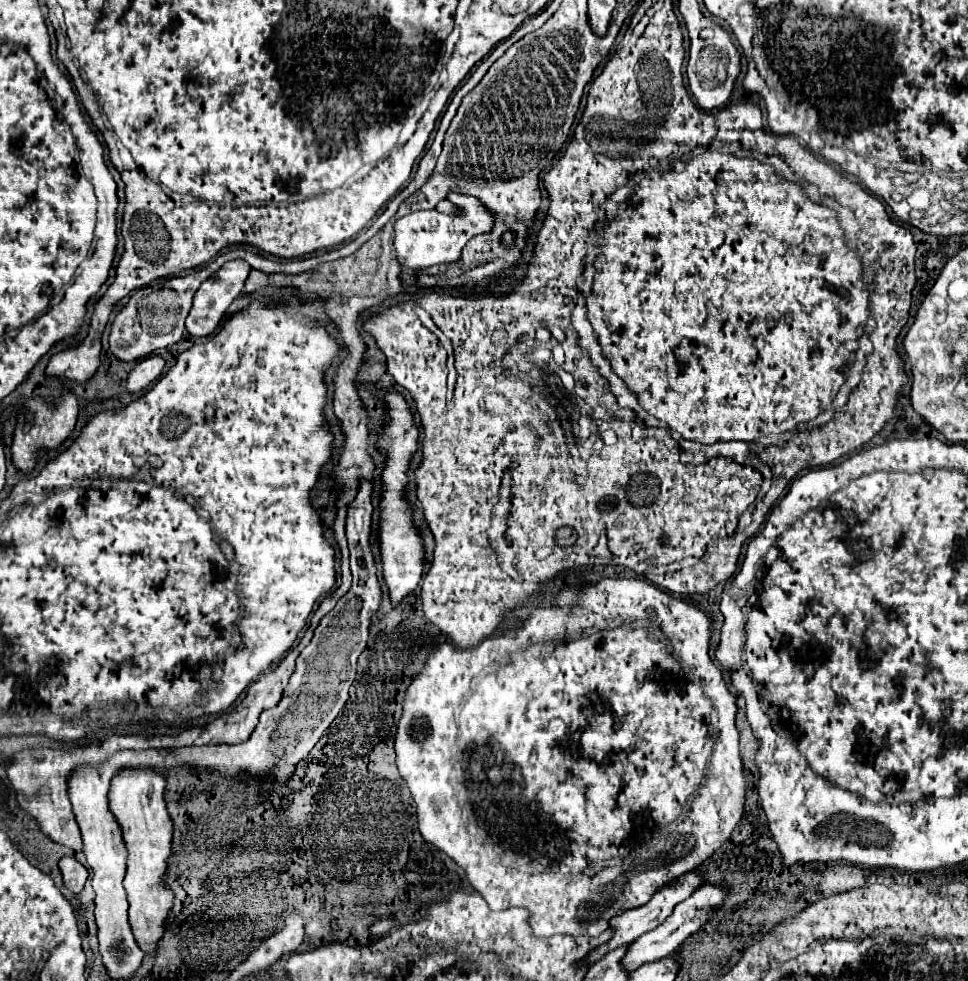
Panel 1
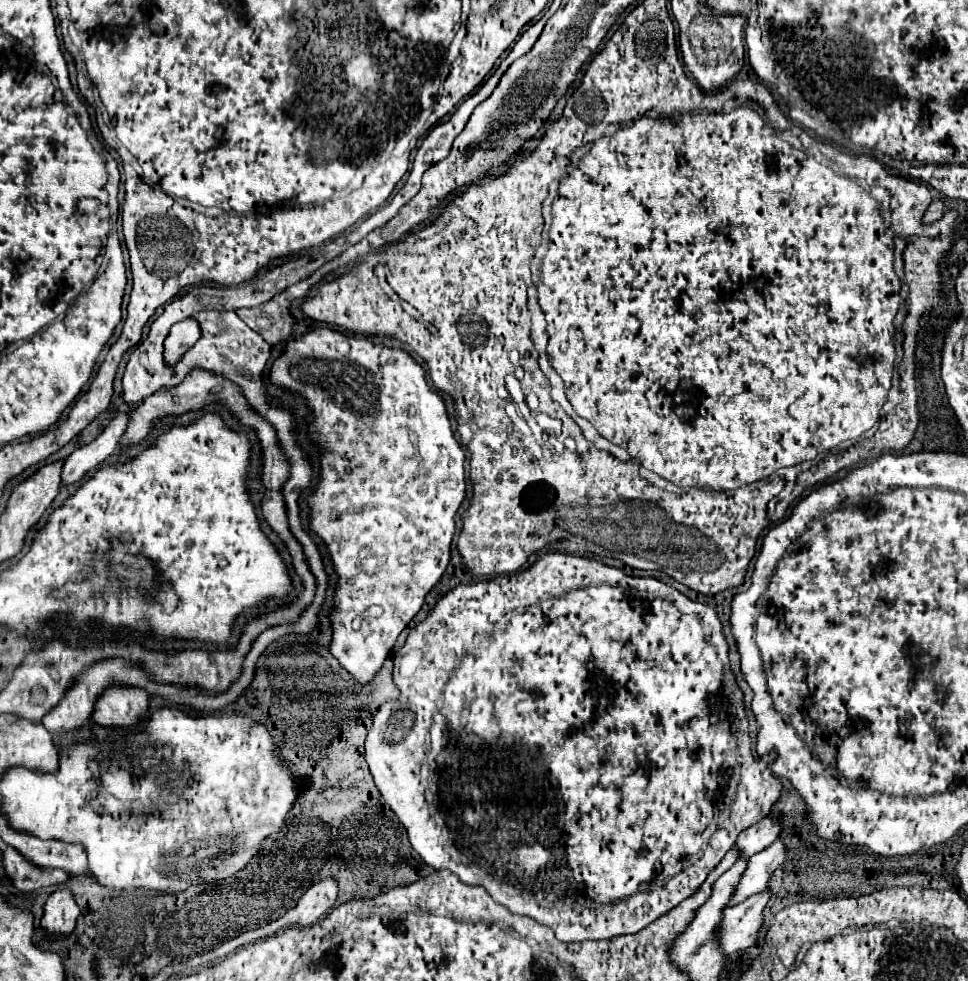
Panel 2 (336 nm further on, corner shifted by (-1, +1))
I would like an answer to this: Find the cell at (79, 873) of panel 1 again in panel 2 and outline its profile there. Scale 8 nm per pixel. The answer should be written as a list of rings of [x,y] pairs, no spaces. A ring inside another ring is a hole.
[[[60,889],[60,891],[54,891],[44,905],[42,927],[52,935],[56,933],[68,935],[76,927],[78,915],[80,915],[80,909],[76,905],[72,891]]]

